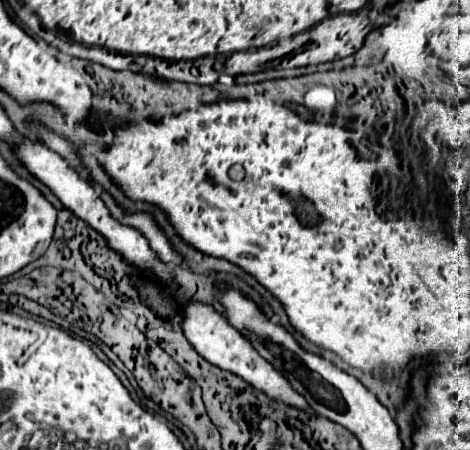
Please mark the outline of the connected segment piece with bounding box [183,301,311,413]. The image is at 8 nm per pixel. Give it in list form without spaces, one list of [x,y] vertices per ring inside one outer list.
[[[187,301],[183,311],[187,311],[187,317],[185,317],[185,323],[183,323],[185,337],[189,339],[189,343],[195,347],[195,351],[201,357],[205,357],[209,363],[213,363],[213,365],[217,365],[221,369],[227,369],[227,371],[243,377],[247,383],[251,383],[259,391],[267,393],[269,397],[281,399],[281,401],[285,401],[285,403],[289,403],[293,407],[299,407],[299,409],[305,409],[305,411],[311,413],[311,407],[307,405],[307,401],[297,391],[291,389],[287,379],[277,369],[273,369],[271,363],[267,363],[263,357],[257,355],[257,351],[251,347],[251,343],[237,329],[233,329],[227,323],[223,313],[215,311],[211,305],[195,303],[195,301]]]

